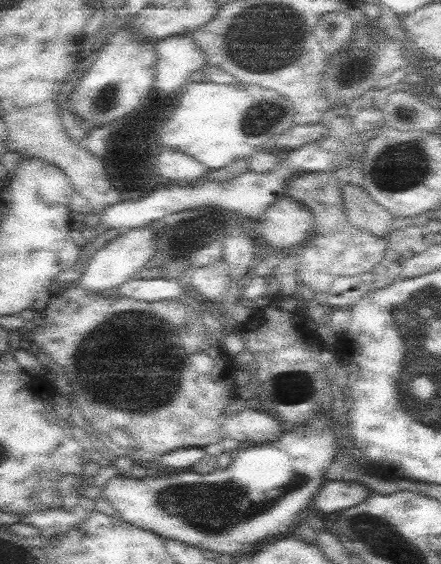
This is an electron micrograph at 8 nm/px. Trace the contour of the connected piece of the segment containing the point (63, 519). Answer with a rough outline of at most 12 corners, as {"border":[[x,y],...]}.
{"border":[[82,496],[73,509],[22,513],[21,520],[36,526],[43,540],[67,533],[96,509]]}

